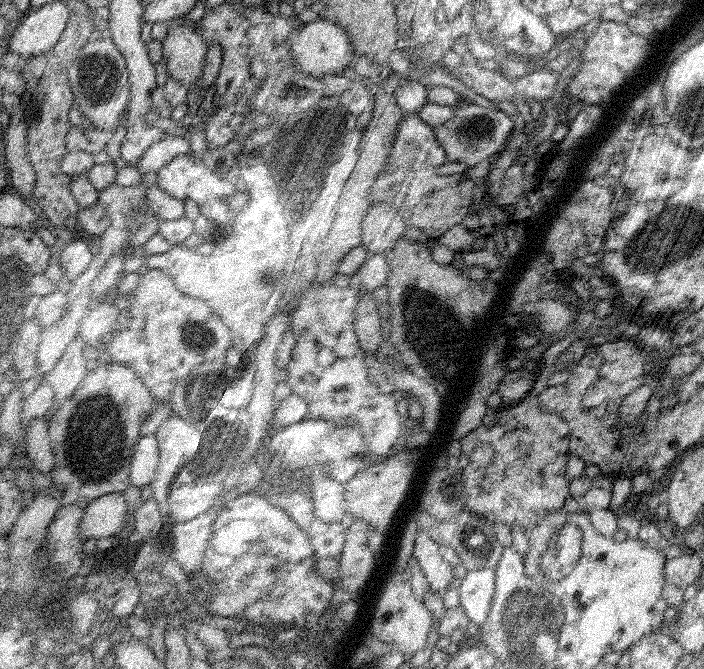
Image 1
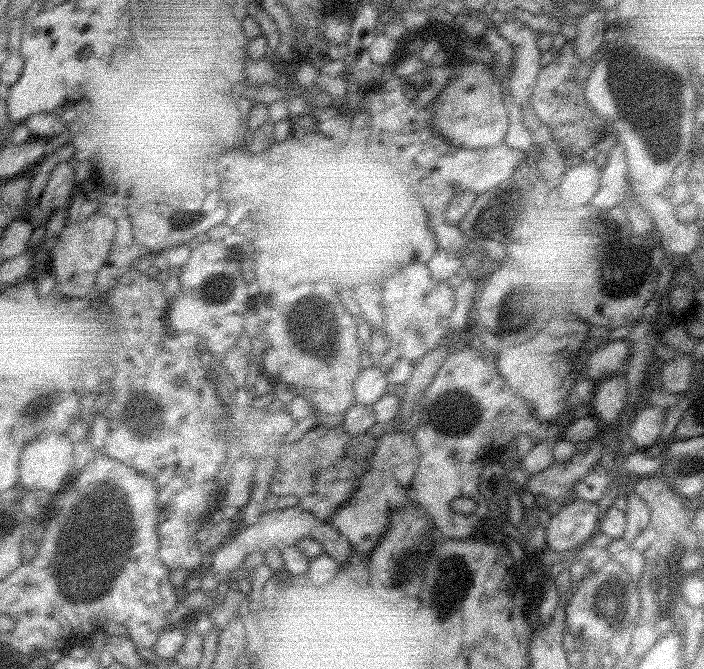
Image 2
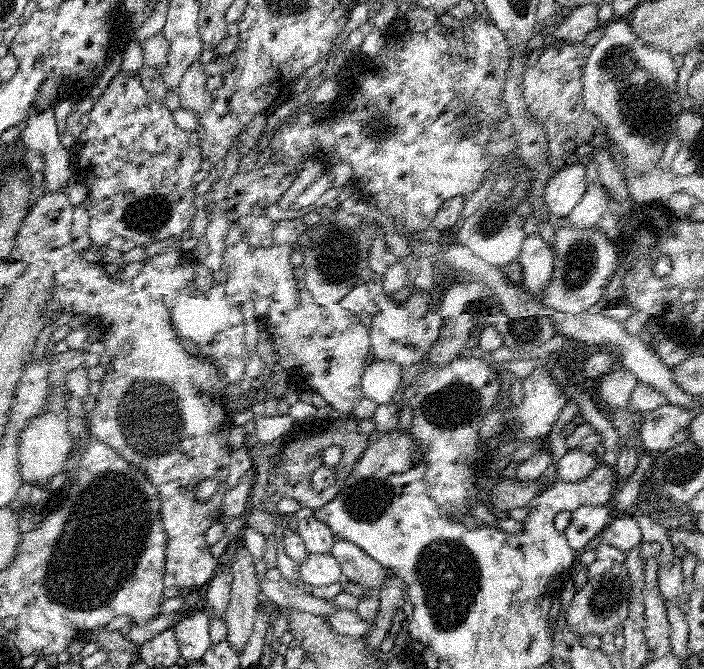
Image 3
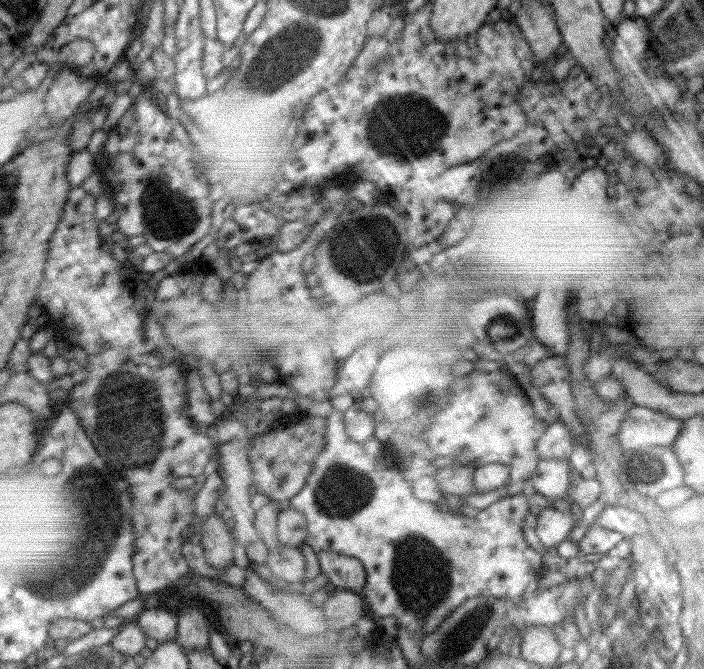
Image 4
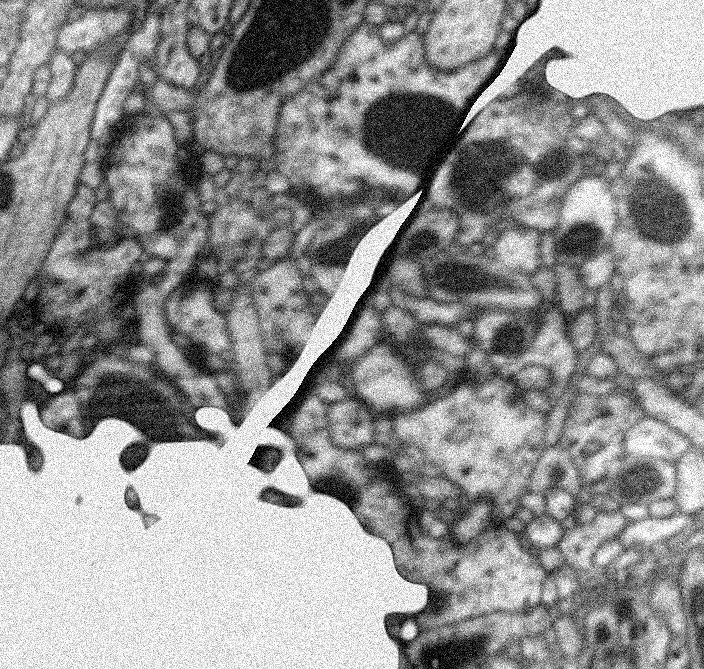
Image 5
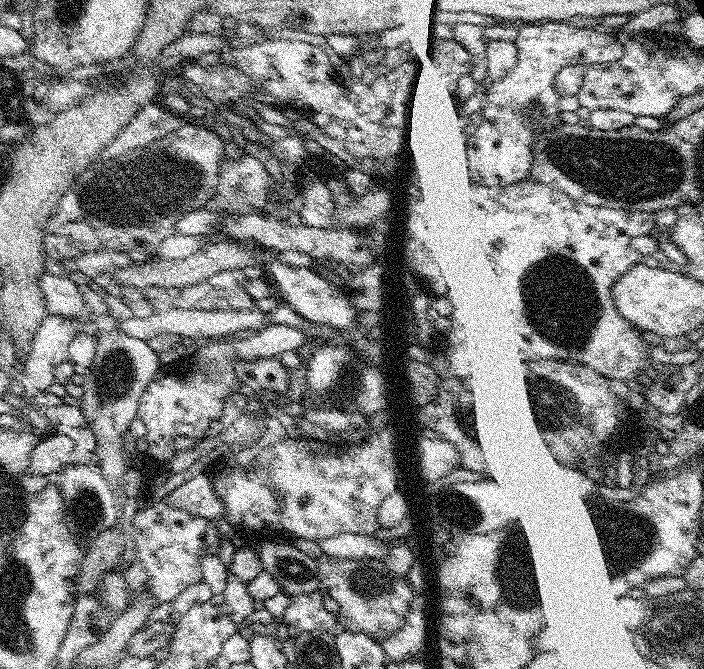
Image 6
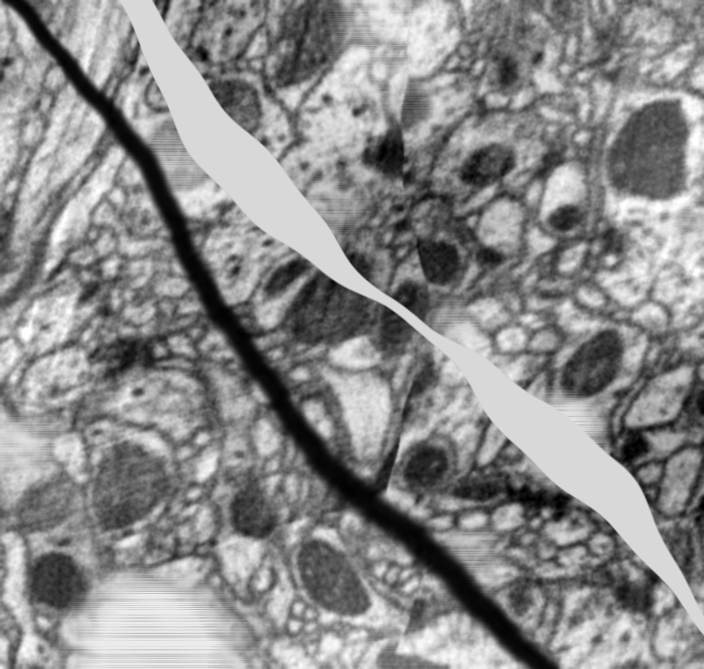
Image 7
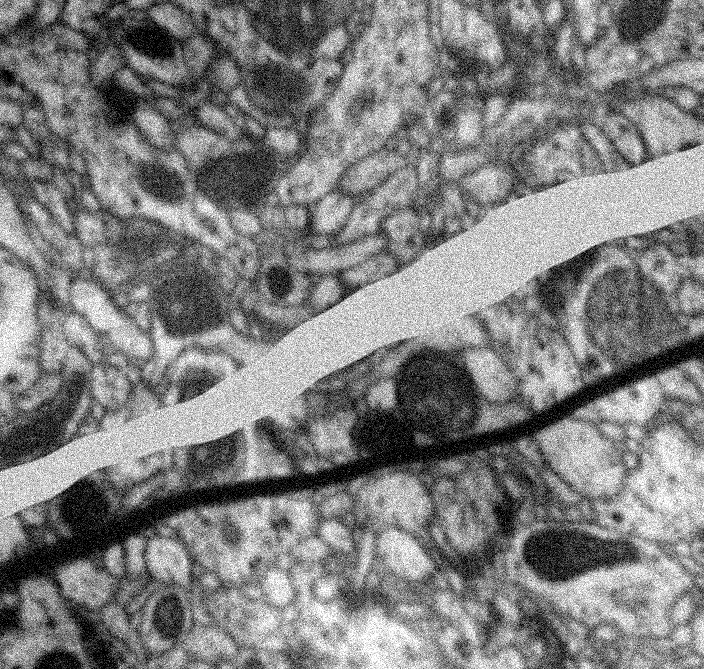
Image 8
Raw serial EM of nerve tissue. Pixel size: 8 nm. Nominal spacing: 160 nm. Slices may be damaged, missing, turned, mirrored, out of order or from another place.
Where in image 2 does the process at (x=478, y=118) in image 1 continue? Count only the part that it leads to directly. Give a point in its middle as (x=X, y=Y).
(x=278, y=529)

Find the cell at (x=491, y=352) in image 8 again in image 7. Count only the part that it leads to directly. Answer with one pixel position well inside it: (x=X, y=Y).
(x=294, y=273)

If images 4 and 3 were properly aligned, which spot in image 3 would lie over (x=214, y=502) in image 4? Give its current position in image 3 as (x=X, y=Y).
(x=237, y=504)

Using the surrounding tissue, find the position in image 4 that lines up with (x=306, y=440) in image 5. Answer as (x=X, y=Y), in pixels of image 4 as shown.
(x=323, y=447)

